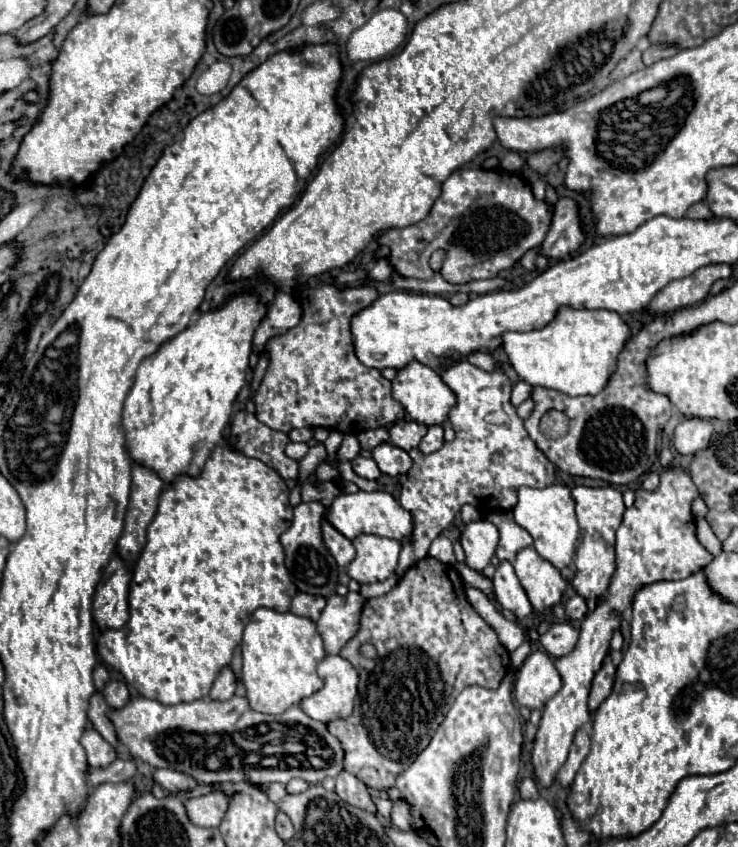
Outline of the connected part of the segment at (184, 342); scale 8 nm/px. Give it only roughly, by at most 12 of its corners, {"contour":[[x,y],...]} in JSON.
{"contour":[[254,295],[146,357],[128,455],[166,485],[224,437],[266,315]]}

